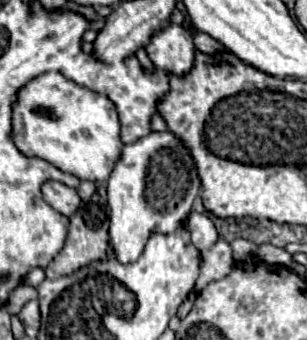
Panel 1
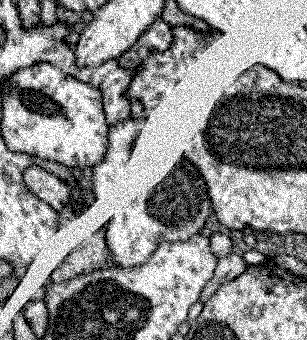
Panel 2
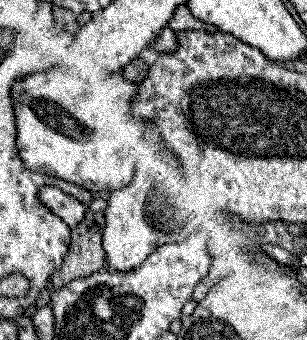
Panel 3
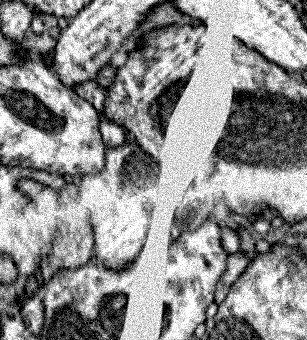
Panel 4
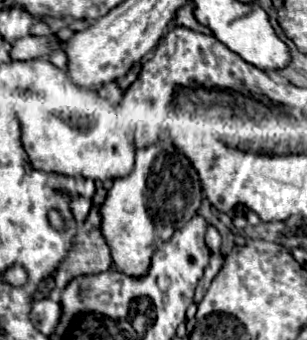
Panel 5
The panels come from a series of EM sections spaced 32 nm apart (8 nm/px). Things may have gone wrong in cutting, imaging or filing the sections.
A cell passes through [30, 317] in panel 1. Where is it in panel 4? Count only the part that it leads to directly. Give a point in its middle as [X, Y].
[32, 309]

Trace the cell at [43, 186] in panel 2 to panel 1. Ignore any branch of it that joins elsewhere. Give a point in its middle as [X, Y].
[63, 199]

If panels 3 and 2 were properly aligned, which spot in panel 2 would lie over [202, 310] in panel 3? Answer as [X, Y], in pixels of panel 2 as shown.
[207, 313]

